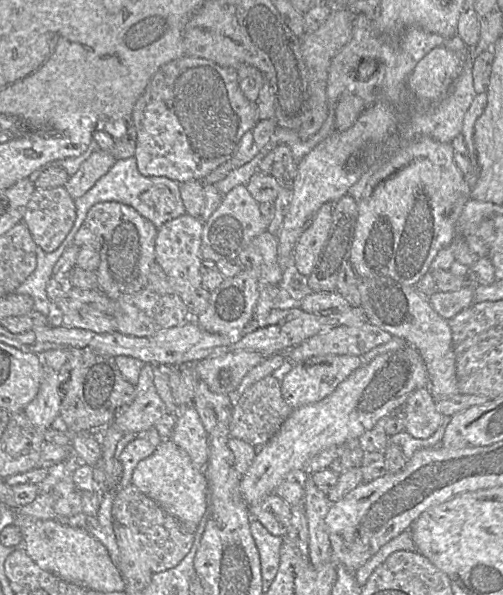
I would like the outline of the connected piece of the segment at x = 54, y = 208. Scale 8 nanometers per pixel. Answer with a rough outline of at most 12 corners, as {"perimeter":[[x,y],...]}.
{"perimeter":[[61,187],[33,192],[22,222],[35,244],[55,251],[76,219]]}

